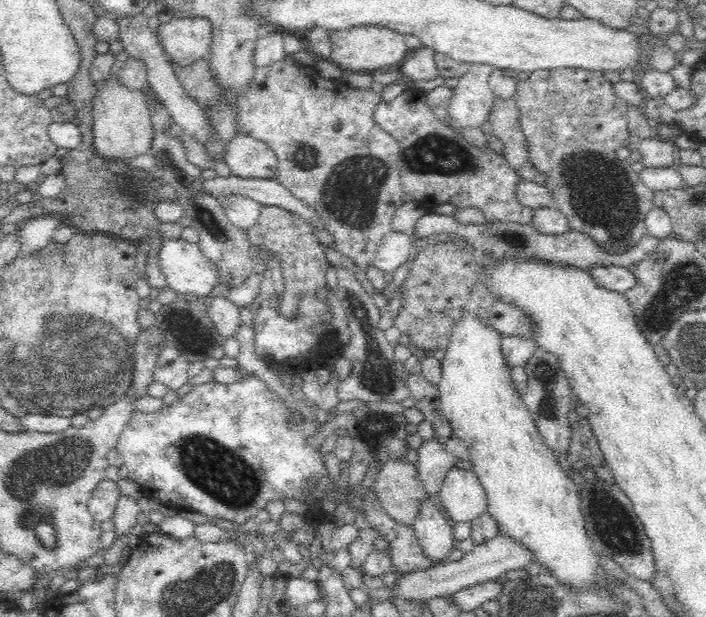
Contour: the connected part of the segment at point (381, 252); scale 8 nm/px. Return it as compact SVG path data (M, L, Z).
M392 232L384 236L372 264L384 273L394 274L409 258L409 251L413 246L411 242L402 232Z

